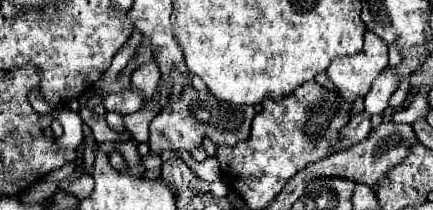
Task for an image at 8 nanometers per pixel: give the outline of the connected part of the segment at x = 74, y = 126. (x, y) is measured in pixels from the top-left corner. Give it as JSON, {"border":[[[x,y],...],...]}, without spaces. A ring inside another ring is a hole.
{"border":[[[68,109],[59,110],[58,122],[64,126],[64,134],[62,134],[62,138],[58,138],[56,142],[58,142],[62,148],[78,148],[84,135],[82,120],[81,118],[77,118],[77,112]]]}

